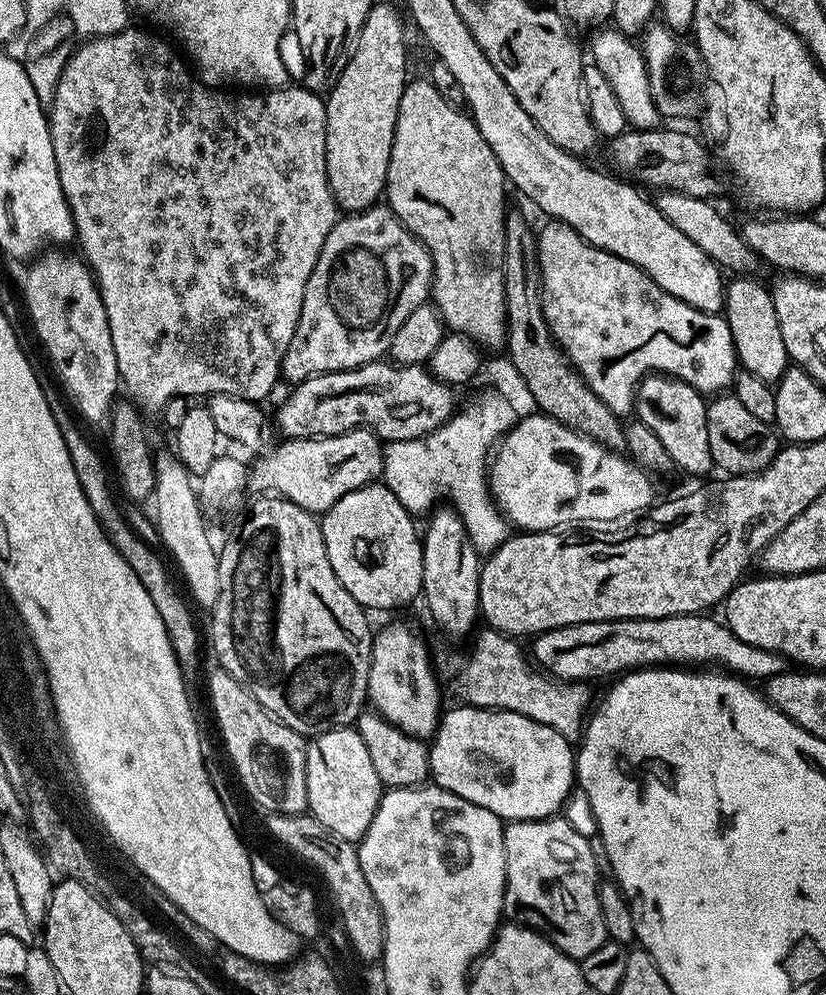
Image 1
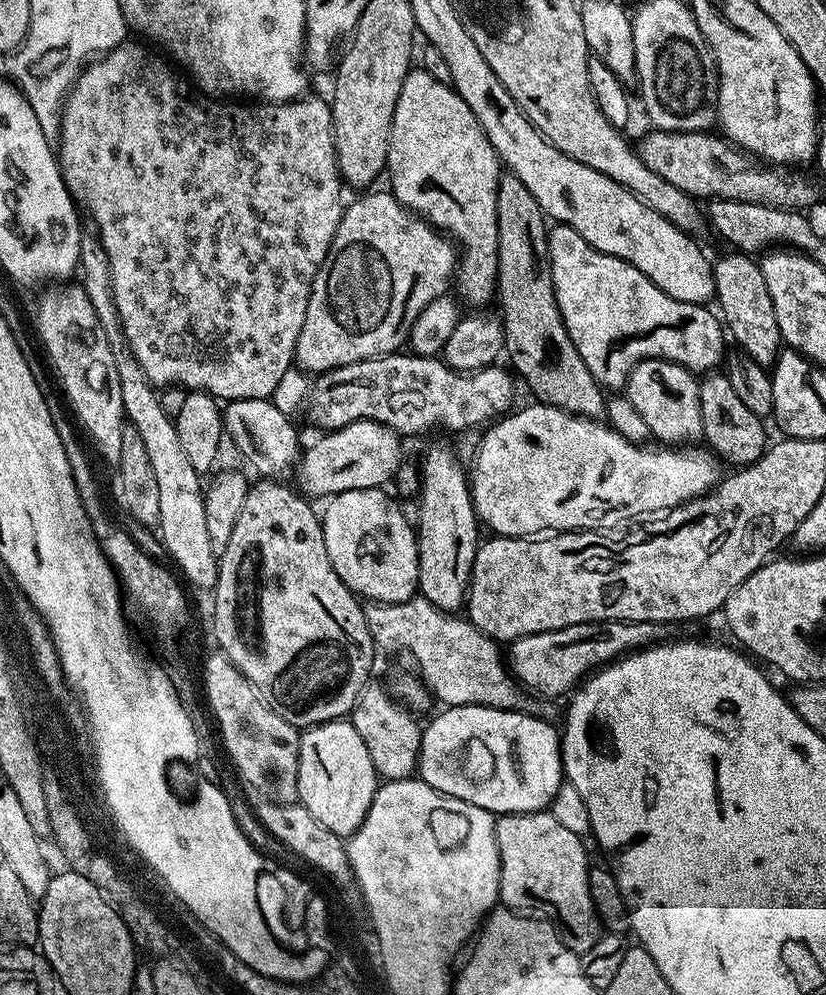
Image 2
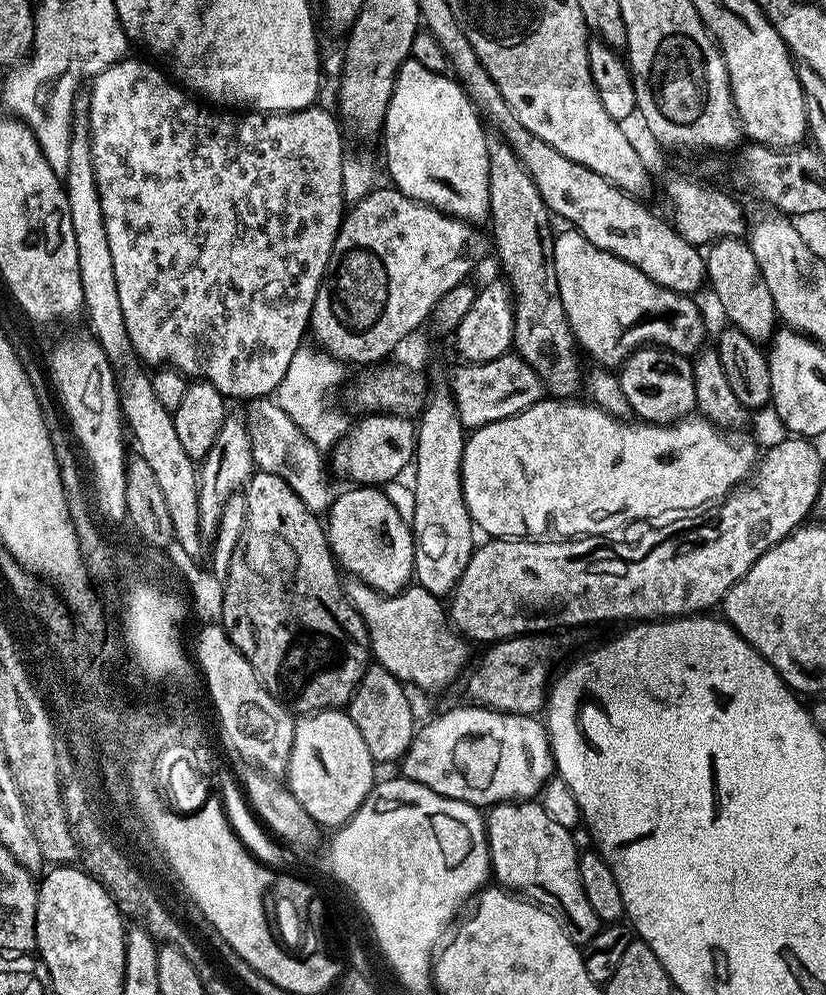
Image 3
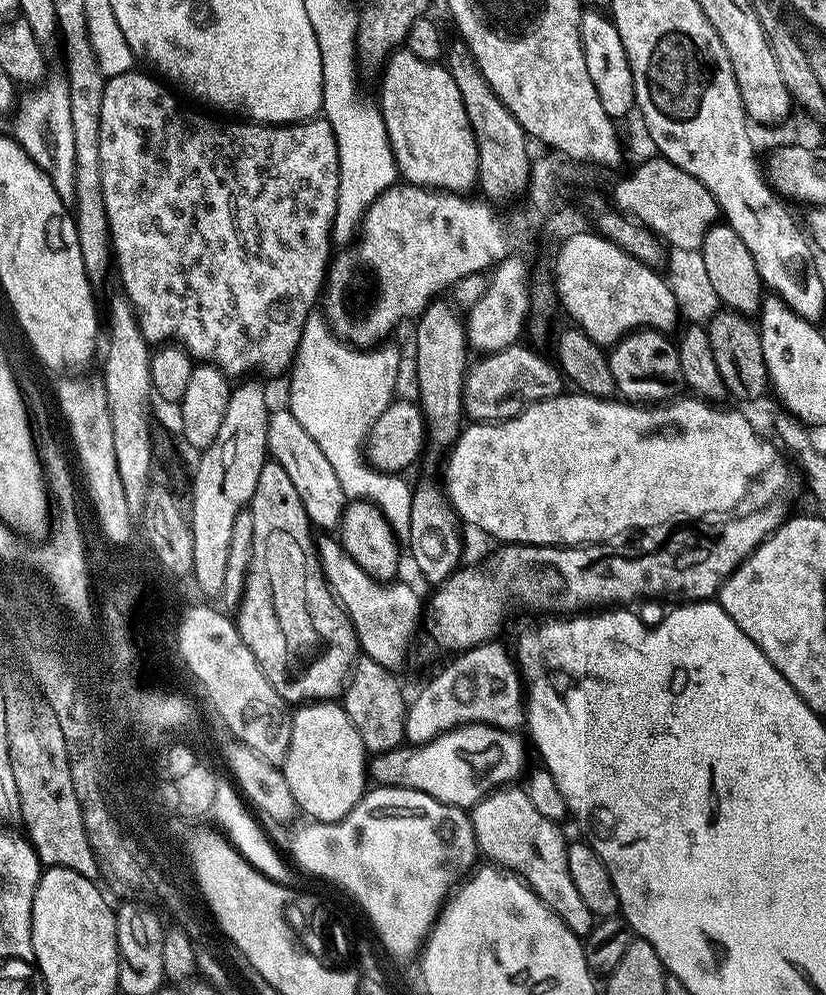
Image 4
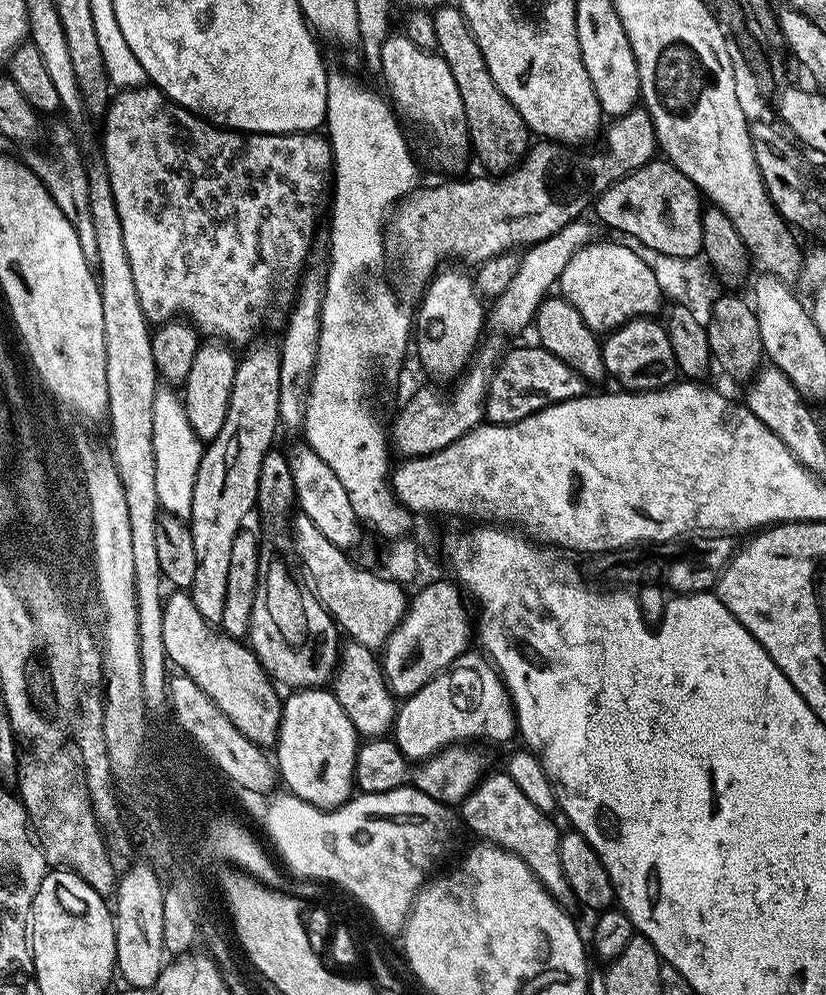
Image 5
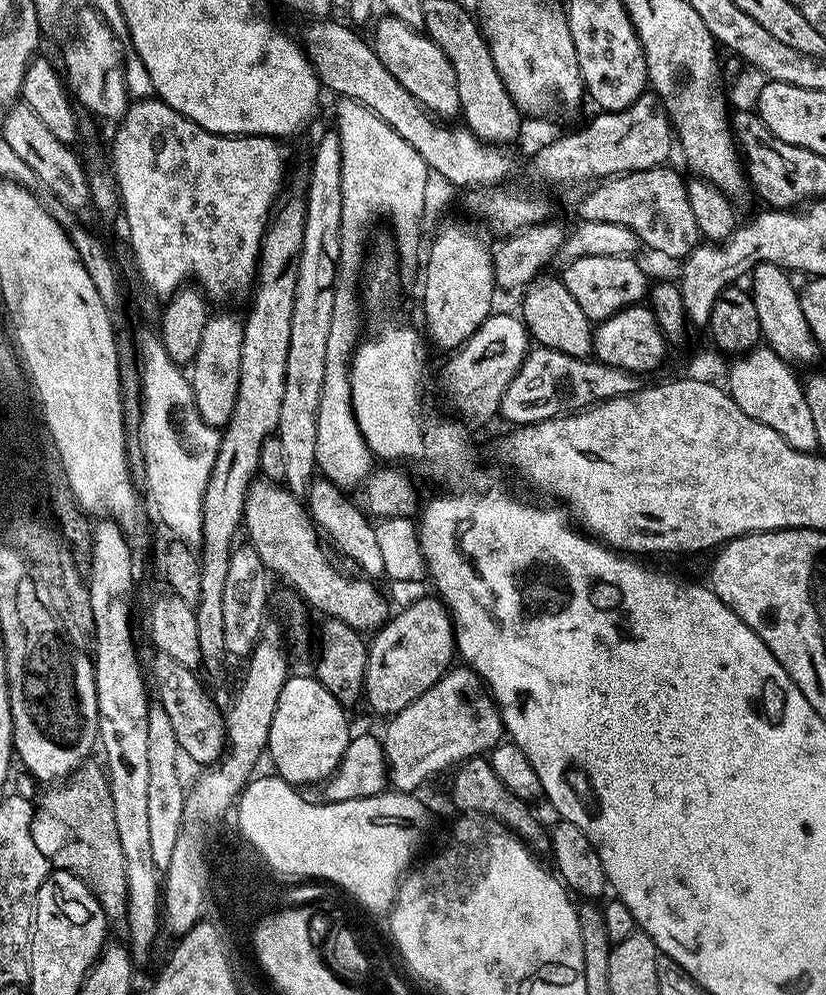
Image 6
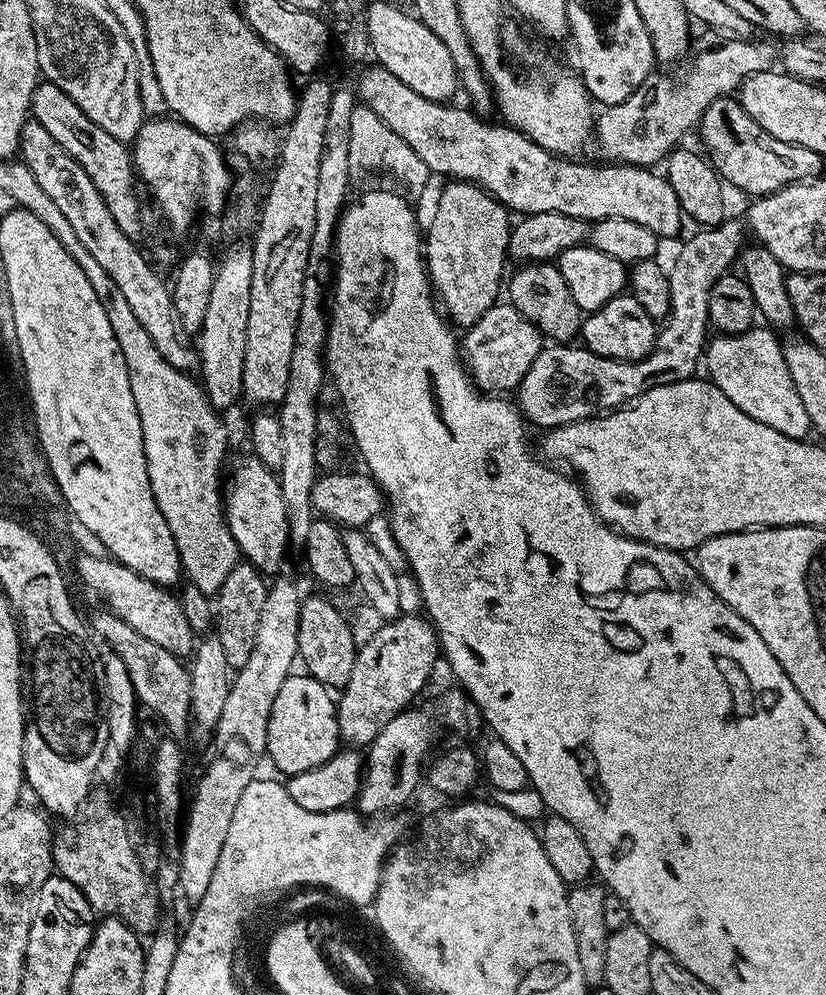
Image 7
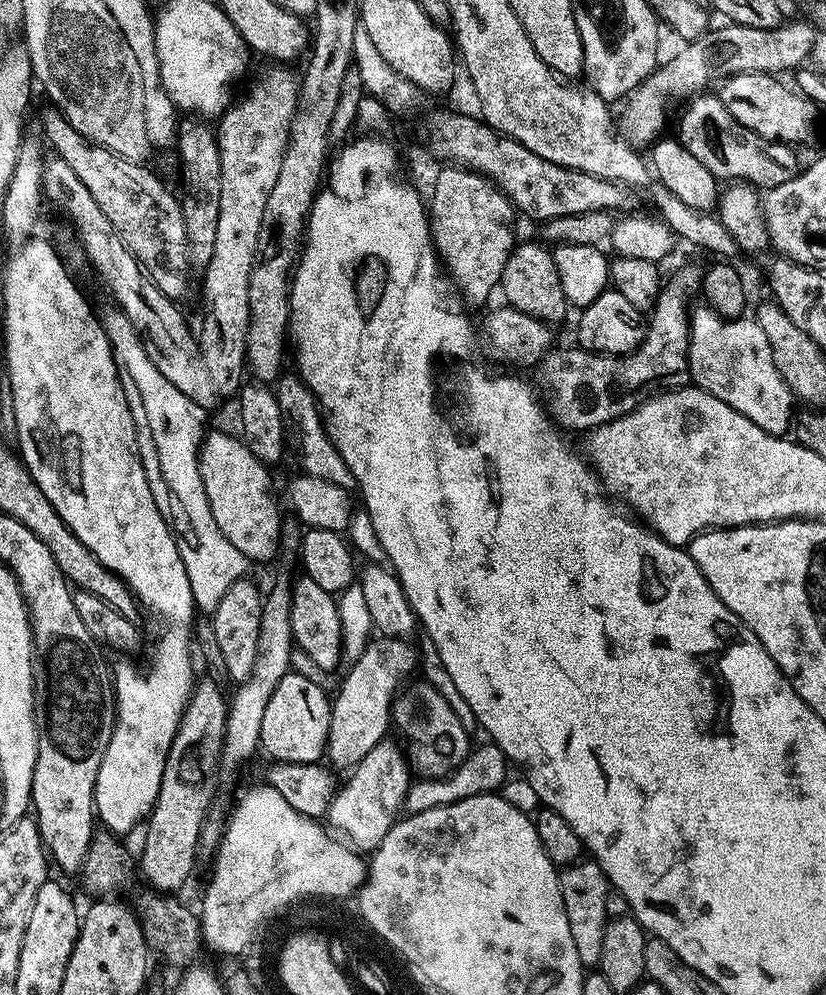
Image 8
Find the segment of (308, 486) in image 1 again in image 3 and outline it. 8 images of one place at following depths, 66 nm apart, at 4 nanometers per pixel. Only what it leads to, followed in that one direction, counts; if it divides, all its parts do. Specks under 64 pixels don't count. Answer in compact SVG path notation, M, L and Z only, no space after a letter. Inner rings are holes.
M387 412L364 414L355 421L354 426L349 427L348 433L337 442L330 452L330 464L337 468L344 476L349 476L352 482L360 486L387 486L404 472L404 467L413 463L416 454L416 424L409 417L397 416Z

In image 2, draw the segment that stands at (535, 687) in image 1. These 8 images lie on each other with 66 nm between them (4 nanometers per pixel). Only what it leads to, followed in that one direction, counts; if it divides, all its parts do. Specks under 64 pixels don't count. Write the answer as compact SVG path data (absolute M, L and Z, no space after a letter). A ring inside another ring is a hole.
M415 594L408 601L397 604L369 603L364 608L364 617L372 635L372 642L381 653L401 652L412 659L411 667L415 675L433 697L441 701L441 705L453 708L467 704L481 704L487 708L507 708L509 710L528 710L534 703L533 697L514 679L507 663L501 645L475 628L469 620L459 615L444 612L434 606L425 596Z

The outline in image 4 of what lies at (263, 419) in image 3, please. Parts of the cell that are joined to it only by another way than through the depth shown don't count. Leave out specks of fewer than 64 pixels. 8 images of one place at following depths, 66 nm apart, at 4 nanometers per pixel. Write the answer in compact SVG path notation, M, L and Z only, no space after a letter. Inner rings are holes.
M286 408L276 409L269 415L267 424L267 446L271 459L279 462L290 477L290 482L298 491L309 521L322 530L335 529L340 523L342 513L348 502L326 454L319 449L317 442L299 425L298 420Z

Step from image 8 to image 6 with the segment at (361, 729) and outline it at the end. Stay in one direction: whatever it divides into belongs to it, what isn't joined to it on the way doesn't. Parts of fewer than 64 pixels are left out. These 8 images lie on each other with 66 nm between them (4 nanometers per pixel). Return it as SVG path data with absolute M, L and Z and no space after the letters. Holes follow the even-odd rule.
M432 596L406 605L397 616L395 613L385 620L368 644L363 699L368 700L369 706L383 718L395 716L410 706L414 698L426 694L426 690L441 680L453 663L456 633L452 616L443 600Z

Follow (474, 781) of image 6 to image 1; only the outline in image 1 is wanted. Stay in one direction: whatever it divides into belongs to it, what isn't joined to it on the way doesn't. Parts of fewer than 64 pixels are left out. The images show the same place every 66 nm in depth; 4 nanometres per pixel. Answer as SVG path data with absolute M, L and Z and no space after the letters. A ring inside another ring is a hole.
M563 815L546 820L514 820L504 824L504 853L506 854L506 882L504 883L503 915L509 921L523 924L542 933L550 943L571 960L590 958L598 946L609 943L602 906L598 902L598 890L602 875L596 868L594 854L588 838L578 834Z

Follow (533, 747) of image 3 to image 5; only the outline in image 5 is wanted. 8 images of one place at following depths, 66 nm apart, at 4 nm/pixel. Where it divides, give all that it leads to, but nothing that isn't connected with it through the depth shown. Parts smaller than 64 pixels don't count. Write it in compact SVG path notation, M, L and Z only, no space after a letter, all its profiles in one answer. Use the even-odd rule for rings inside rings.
M368 738L356 749L354 784L361 793L385 792L411 785L430 798L449 806L456 806L475 790L489 771L488 756L480 748L483 747L473 746L471 743L451 744L449 748L443 748L441 752L436 752L413 766L408 757L400 753L400 747L397 746L395 739Z

